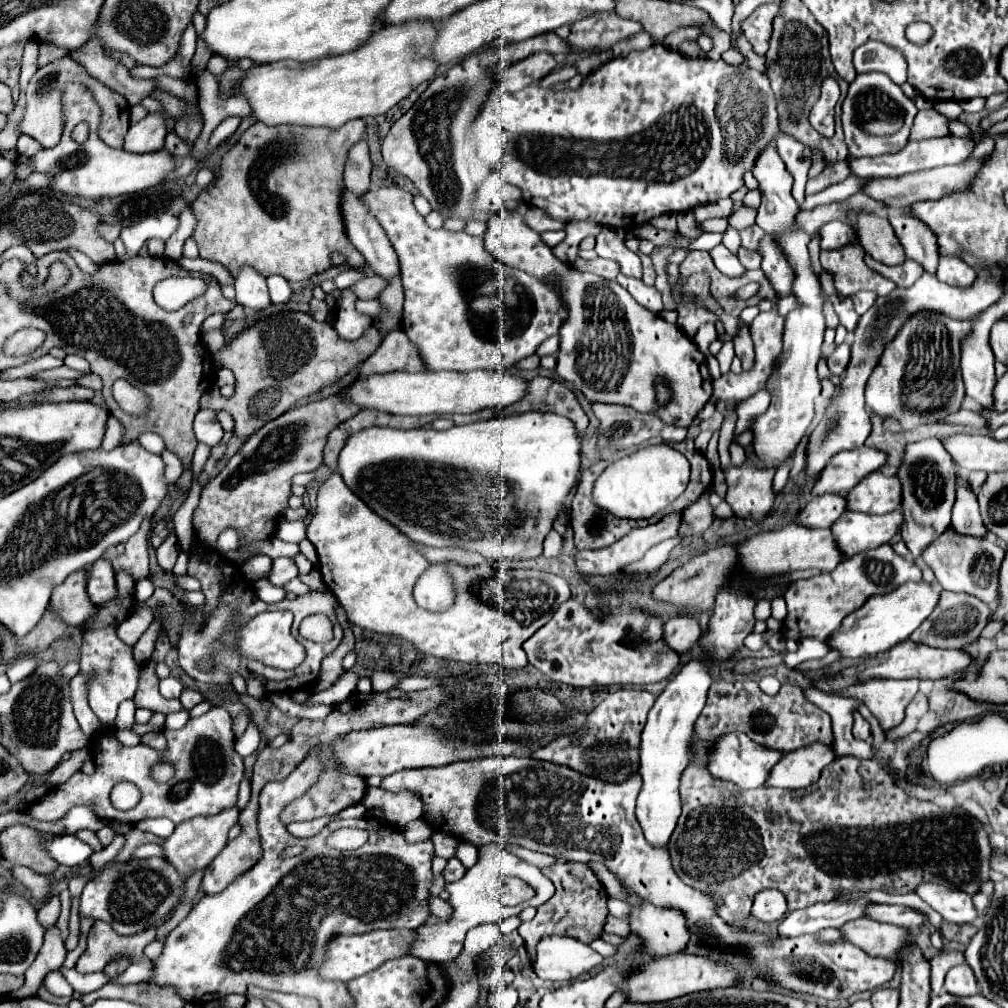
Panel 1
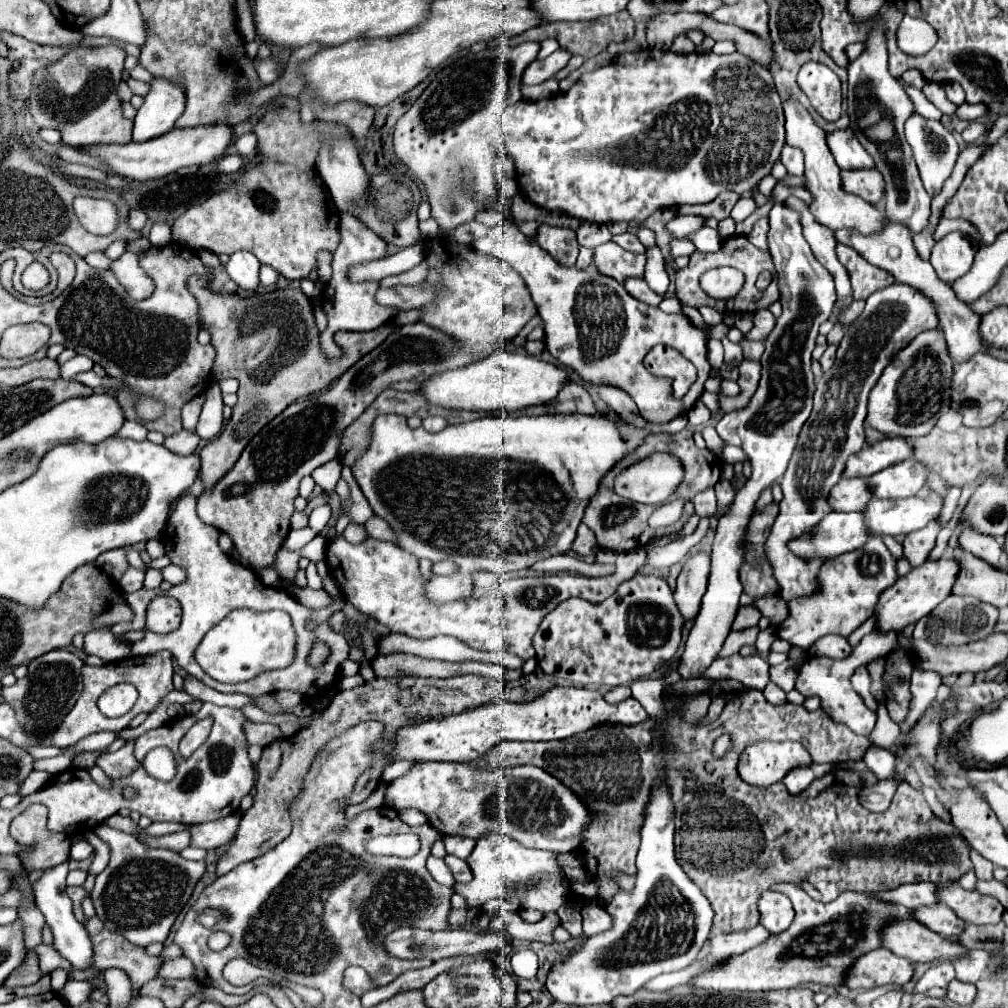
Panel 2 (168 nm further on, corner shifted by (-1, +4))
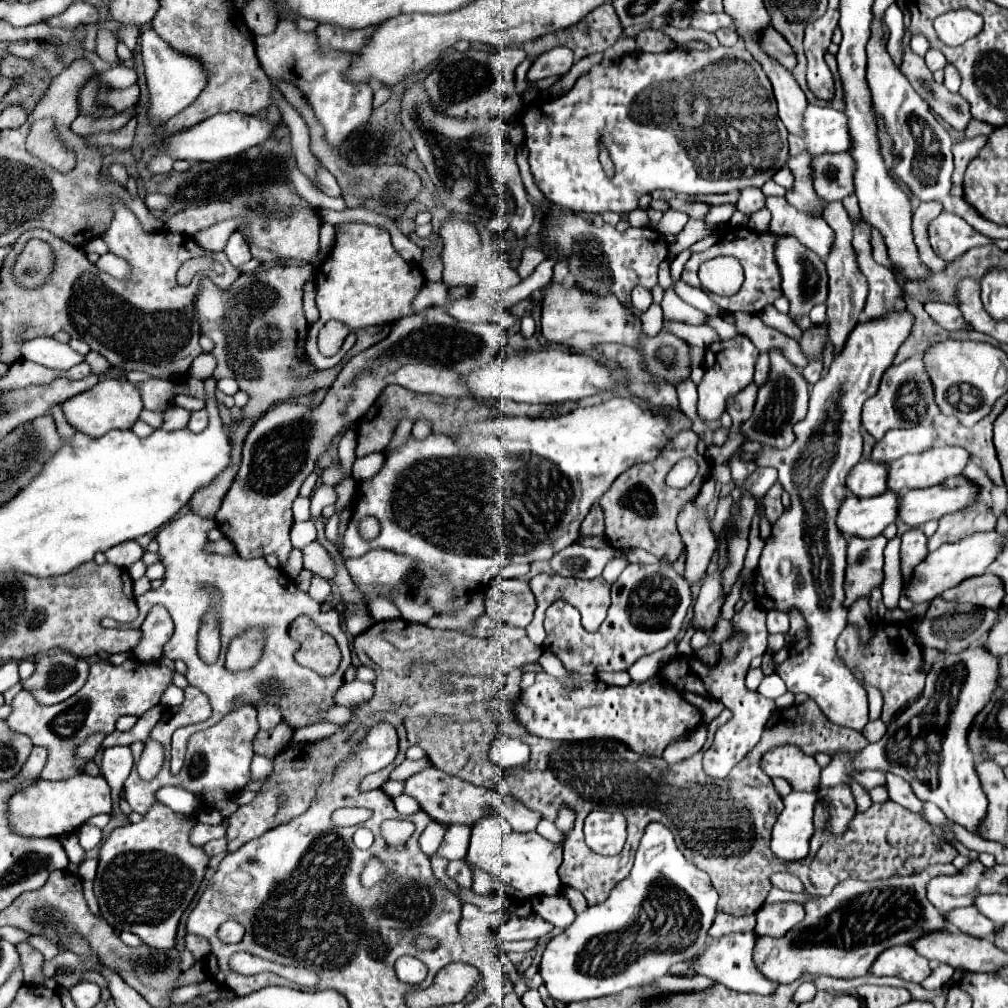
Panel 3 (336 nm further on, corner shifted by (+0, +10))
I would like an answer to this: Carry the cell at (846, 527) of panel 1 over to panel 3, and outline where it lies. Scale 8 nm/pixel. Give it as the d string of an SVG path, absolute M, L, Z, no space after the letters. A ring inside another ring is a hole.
M953 476L941 484L901 494L897 518L907 526L917 528L929 520L939 520L949 512L961 510L973 500L977 500L975 486L963 476Z

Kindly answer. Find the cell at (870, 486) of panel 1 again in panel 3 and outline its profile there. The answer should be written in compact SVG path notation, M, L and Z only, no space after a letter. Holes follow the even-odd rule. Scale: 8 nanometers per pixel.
M933 446L921 454L903 456L887 466L887 490L901 494L913 488L927 488L949 476L961 474L969 454L959 446Z

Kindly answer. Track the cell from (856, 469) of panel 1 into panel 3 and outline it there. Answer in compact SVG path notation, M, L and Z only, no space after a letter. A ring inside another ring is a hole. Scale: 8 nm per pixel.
M925 424L911 430L889 430L871 452L871 462L887 464L905 454L919 454L929 450L935 442L935 430Z

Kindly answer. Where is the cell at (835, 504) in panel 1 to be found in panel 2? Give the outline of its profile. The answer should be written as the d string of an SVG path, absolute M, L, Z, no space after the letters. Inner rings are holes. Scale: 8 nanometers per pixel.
M844 478L832 488L830 506L836 512L864 512L868 500L872 500L872 488L868 488L868 478Z

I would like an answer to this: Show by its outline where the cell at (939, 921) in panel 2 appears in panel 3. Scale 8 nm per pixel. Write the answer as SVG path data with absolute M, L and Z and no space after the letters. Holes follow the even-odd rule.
M973 906L951 910L949 914L945 914L945 920L947 920L949 926L953 926L955 930L961 930L961 932L971 934L971 936L975 936L975 938L993 936L995 930L997 930L997 926L995 926L993 922L989 922L989 918L985 918L983 914L979 914Z

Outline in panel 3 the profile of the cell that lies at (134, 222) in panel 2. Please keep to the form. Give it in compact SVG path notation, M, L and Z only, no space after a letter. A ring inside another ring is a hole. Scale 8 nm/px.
M147 194L145 196L145 206L149 210L165 210L169 206L169 202L171 200L167 196L163 196L163 194Z

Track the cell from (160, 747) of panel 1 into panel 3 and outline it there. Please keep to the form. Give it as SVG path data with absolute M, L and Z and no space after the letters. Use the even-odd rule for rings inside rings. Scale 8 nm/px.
M113 746L105 748L103 760L101 760L101 772L111 788L113 799L112 815L121 817L123 814L119 807L119 794L123 790L123 782L127 780L129 772L133 768L133 754L129 746Z

